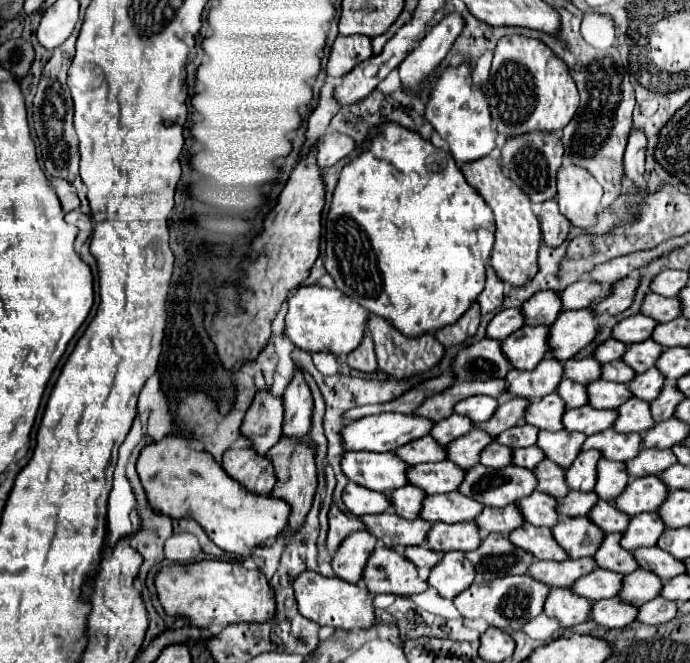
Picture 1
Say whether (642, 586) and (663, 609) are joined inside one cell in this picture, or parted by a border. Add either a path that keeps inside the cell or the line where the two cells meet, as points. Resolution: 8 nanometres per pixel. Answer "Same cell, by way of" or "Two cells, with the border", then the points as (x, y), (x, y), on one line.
Two cells, with the border (638, 609), (645, 602), (650, 602), (653, 598), (657, 598), (657, 596), (659, 596)

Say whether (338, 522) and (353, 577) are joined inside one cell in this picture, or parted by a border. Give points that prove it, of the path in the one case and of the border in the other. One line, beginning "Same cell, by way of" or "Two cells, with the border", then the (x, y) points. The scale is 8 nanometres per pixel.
Two cells, with the border (333, 556), (335, 555), (335, 552), (339, 549), (341, 542), (343, 542), (343, 540), (345, 540), (345, 538), (347, 538), (349, 534), (365, 529)

